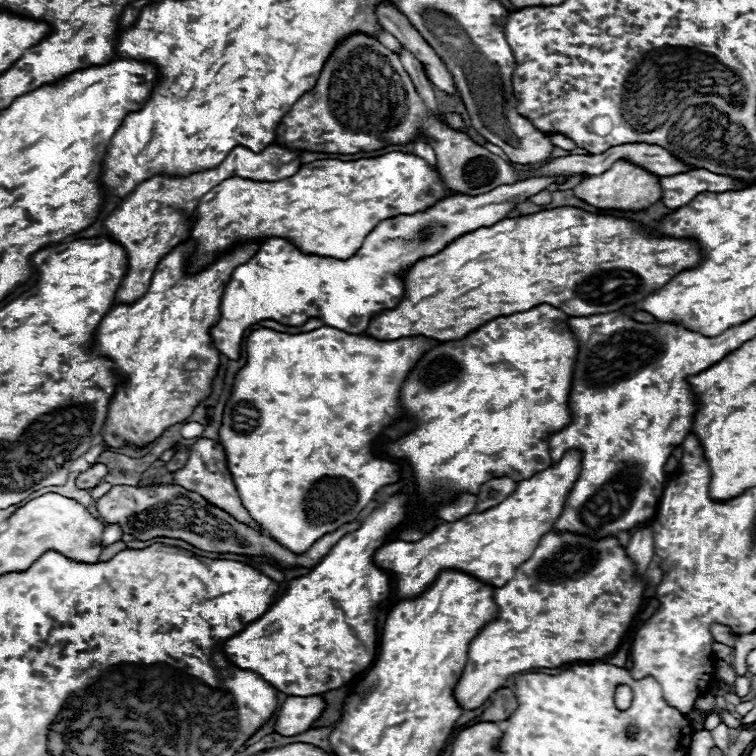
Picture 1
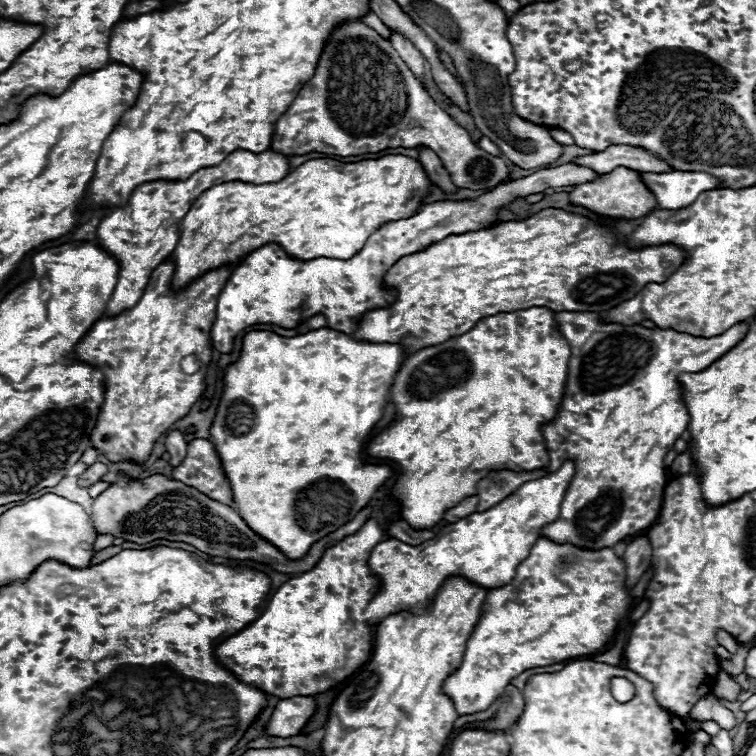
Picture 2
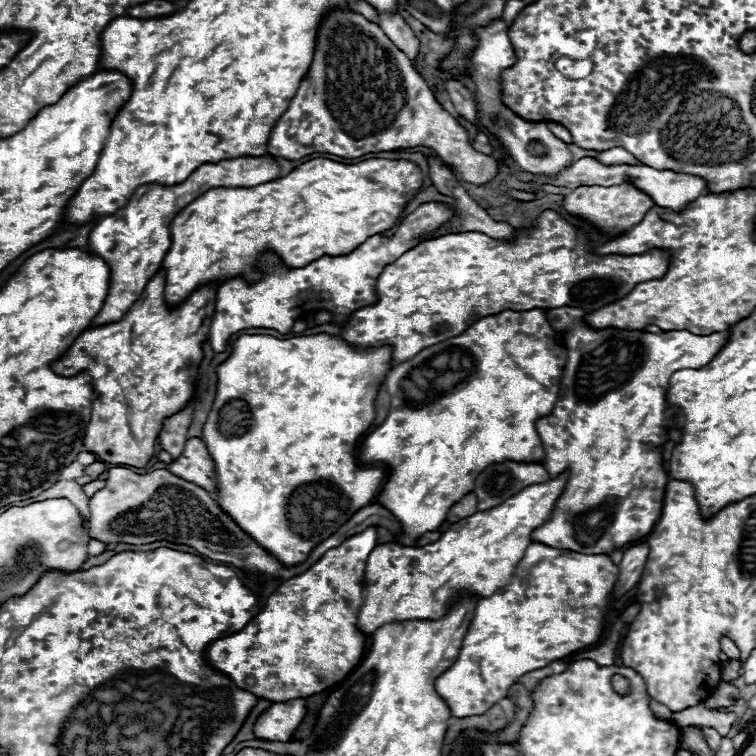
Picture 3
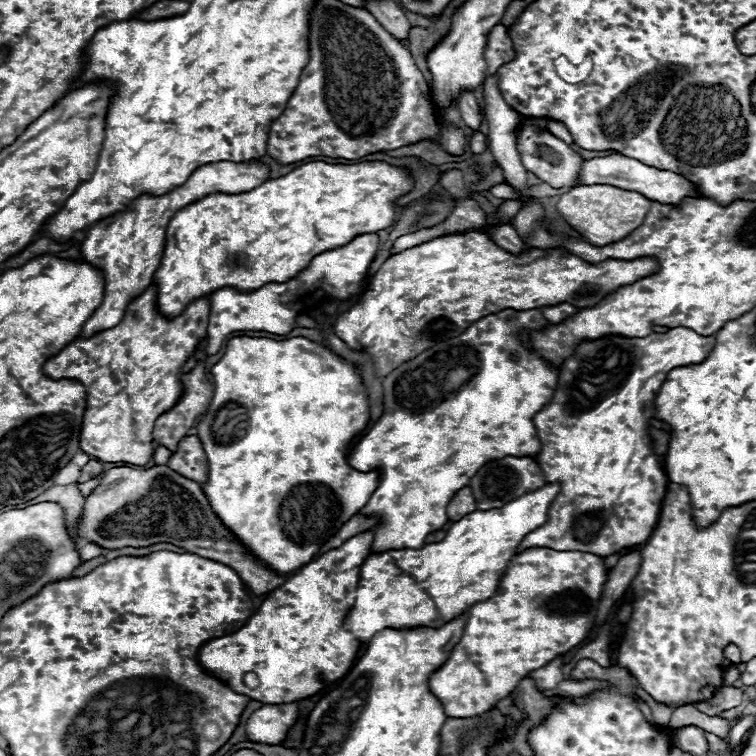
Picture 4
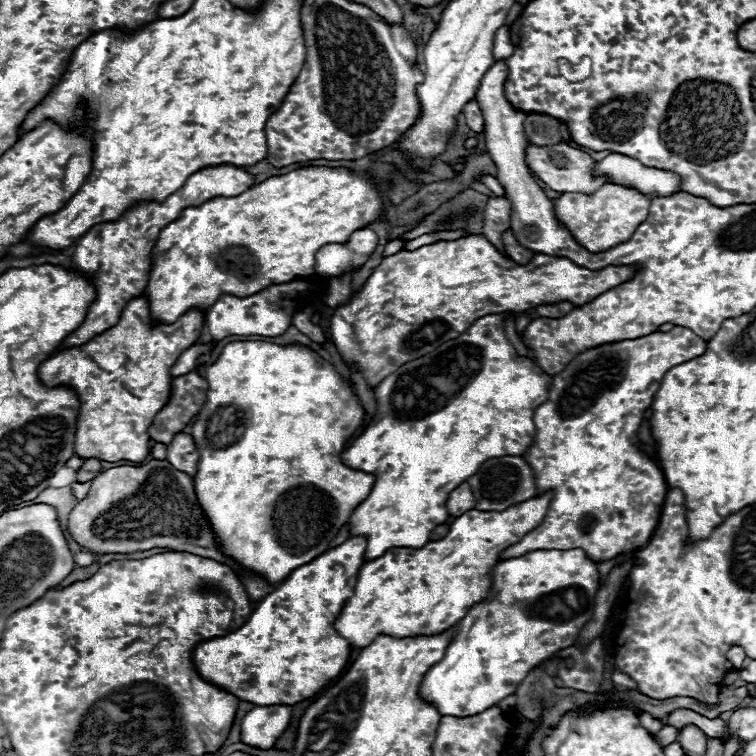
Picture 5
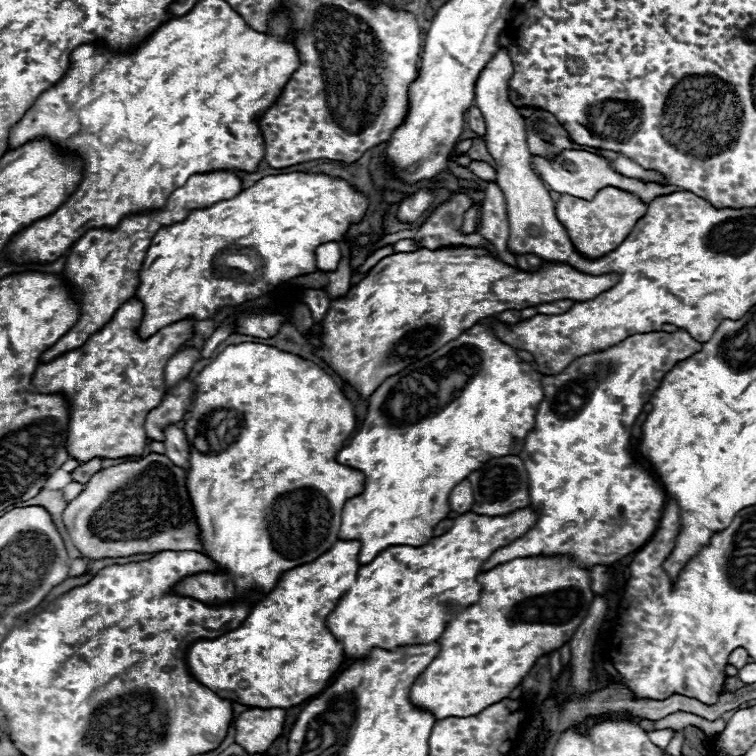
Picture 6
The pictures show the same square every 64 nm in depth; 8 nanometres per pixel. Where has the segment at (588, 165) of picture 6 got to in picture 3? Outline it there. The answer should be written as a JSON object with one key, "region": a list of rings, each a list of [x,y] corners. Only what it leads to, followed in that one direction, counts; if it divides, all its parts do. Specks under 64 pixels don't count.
{"region":[[[494,20],[488,28],[478,28],[476,36],[480,38],[480,44],[474,52],[474,72],[472,72],[472,82],[476,86],[476,102],[480,108],[480,120],[488,130],[500,138],[516,158],[518,166],[526,172],[532,172],[536,176],[558,176],[564,168],[570,168],[574,164],[572,152],[568,150],[568,144],[556,138],[544,122],[530,122],[520,118],[518,114],[510,112],[502,104],[502,88],[500,88],[500,72],[504,68],[510,68],[516,58],[514,58],[514,48],[508,38],[508,26],[504,20]]]}

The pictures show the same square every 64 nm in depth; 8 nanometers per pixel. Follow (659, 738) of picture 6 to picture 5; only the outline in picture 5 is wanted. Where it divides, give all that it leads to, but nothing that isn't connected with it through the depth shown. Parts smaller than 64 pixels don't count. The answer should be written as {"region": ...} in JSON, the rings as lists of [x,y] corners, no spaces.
{"region":[[[664,726],[662,730],[658,730],[658,732],[654,734],[654,740],[664,748],[664,746],[672,744],[672,742],[676,740],[676,736],[678,736],[678,730],[676,730],[674,726]]]}

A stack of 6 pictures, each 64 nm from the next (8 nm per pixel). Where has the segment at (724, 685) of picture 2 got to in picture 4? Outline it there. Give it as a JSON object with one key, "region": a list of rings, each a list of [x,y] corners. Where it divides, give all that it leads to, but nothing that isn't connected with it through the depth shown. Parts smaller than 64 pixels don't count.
{"region":[[[722,686],[716,696],[708,702],[692,702],[692,706],[708,716],[718,716],[724,710],[730,710],[734,706],[738,706],[742,702],[744,690],[742,688],[734,688],[734,686]]]}

